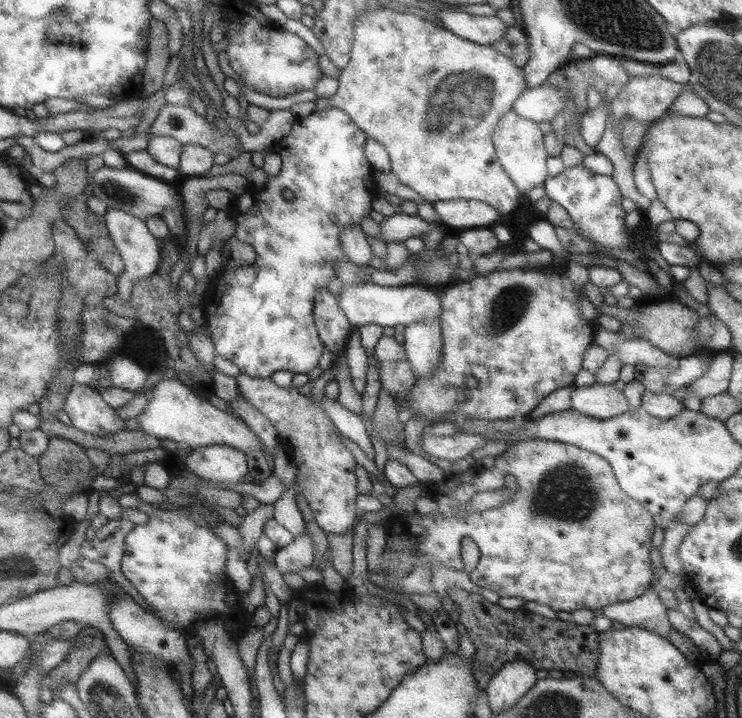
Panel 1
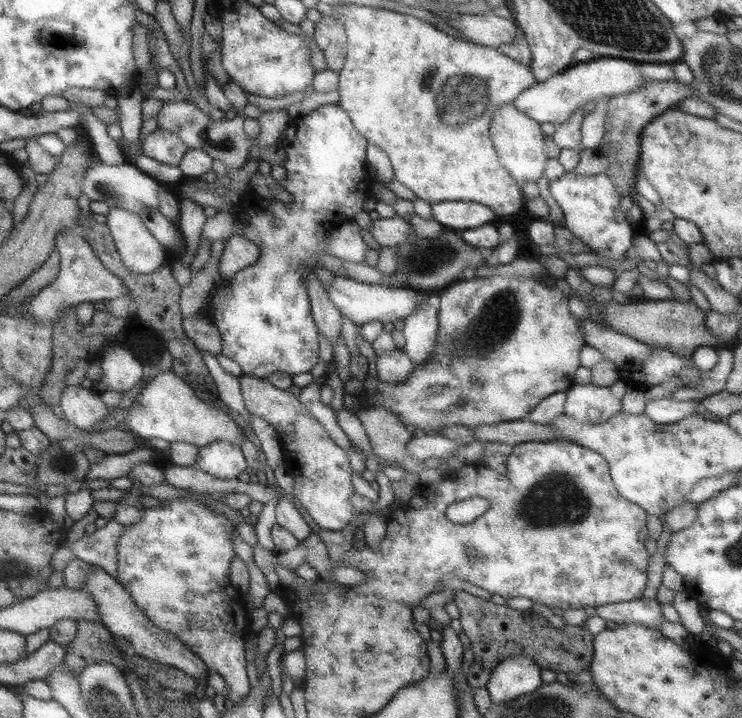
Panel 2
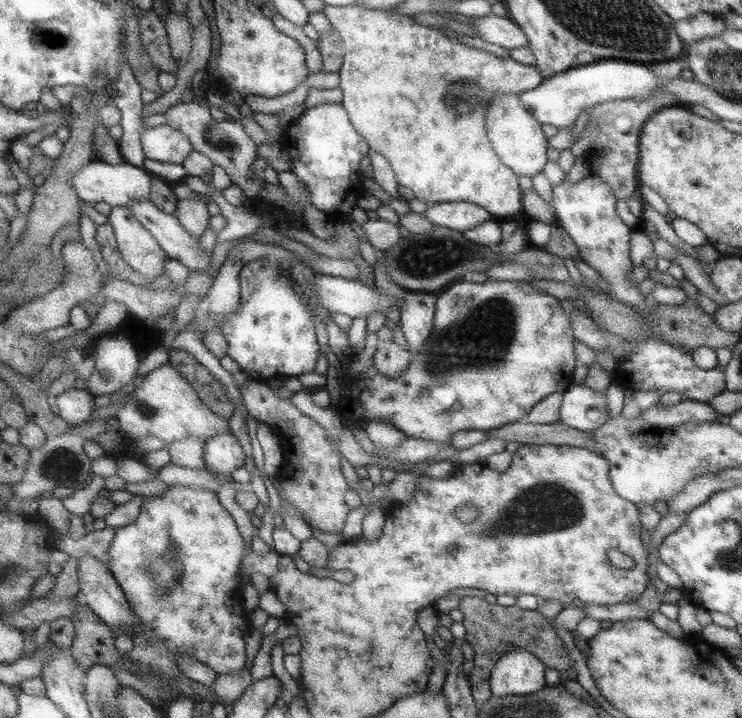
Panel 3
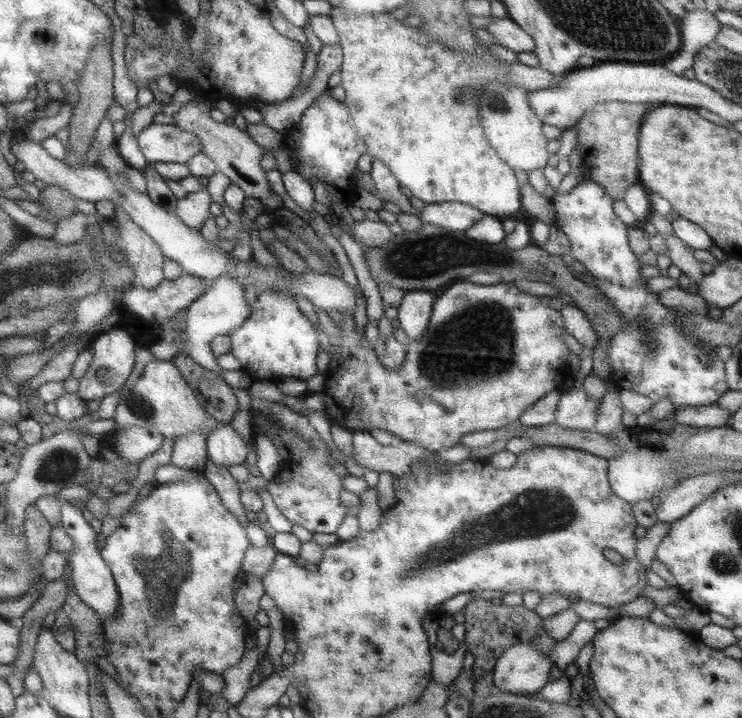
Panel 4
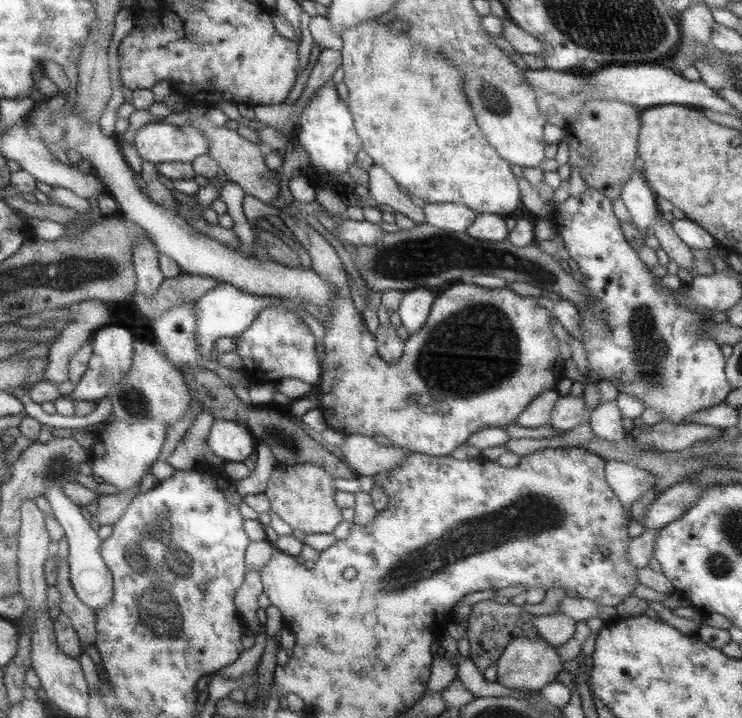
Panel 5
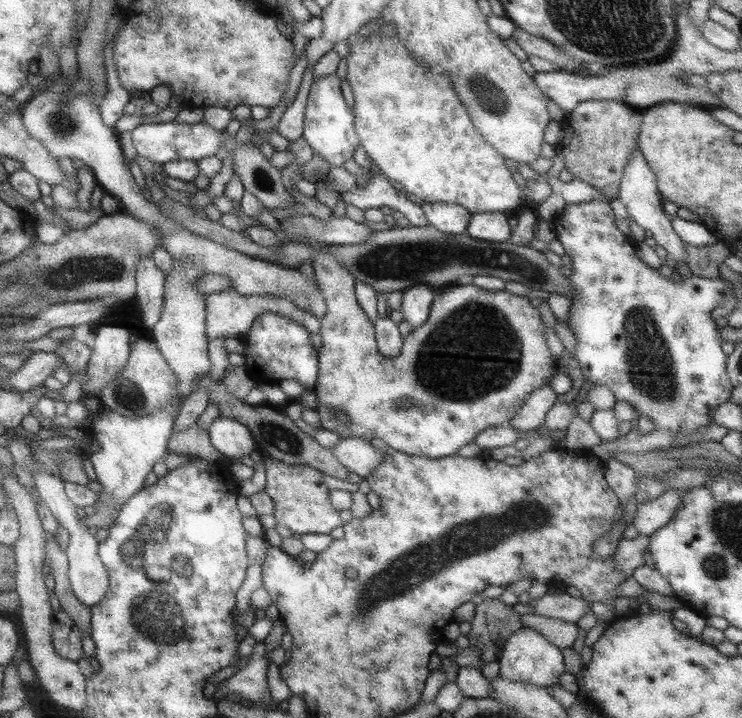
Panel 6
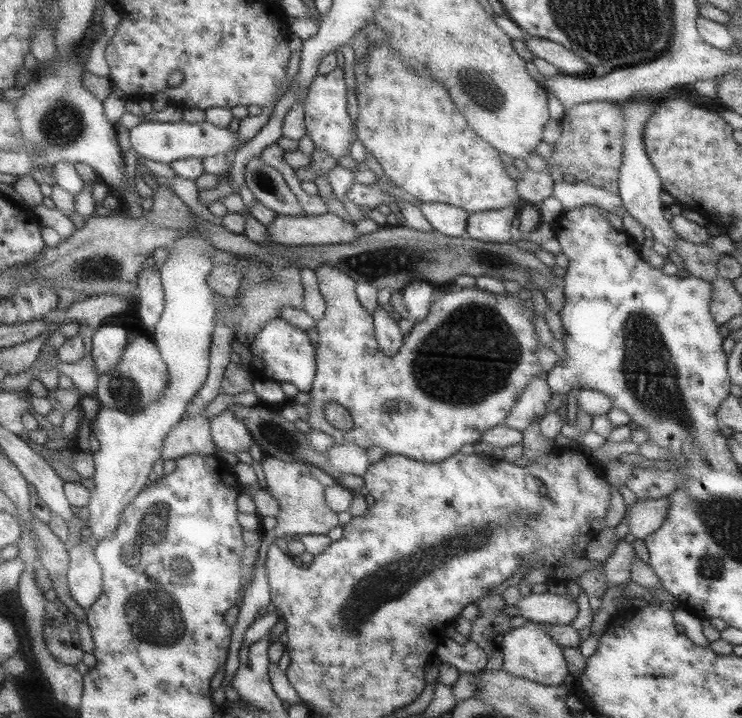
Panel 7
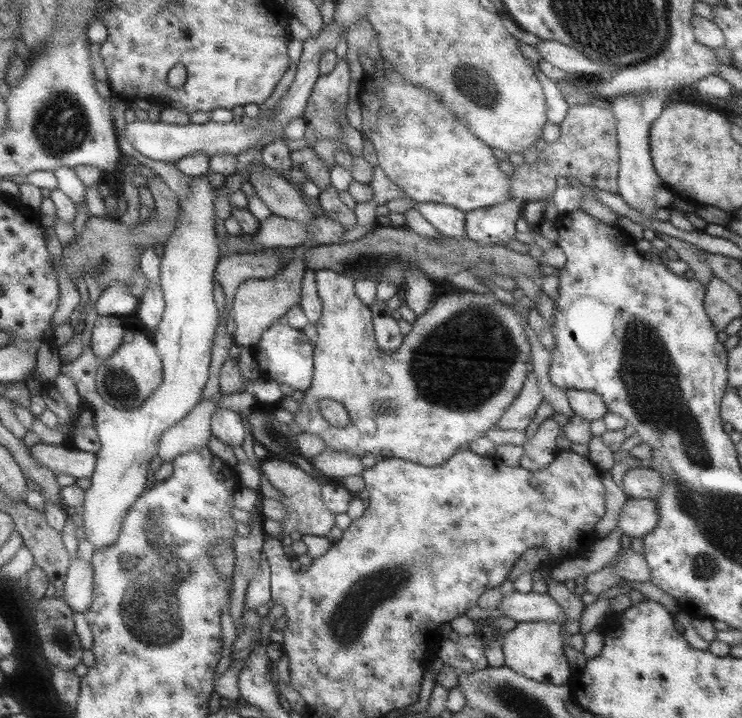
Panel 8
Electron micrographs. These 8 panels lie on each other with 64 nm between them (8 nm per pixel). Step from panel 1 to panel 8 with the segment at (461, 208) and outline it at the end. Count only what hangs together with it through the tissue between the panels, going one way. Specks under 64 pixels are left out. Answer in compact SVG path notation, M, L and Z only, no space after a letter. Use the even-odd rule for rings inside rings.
M420 203L416 208L440 234L455 239L467 236L466 213L463 210L440 203Z

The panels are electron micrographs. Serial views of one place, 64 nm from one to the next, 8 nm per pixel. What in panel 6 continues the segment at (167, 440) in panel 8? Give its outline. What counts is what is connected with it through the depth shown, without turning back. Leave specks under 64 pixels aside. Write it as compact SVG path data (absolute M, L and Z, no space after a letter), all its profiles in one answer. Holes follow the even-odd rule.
M193 422L189 428L173 432L169 438L166 454L170 453L188 453L190 456L210 462L216 461L223 466L227 463L226 457L211 443L209 431L203 430L197 422Z

